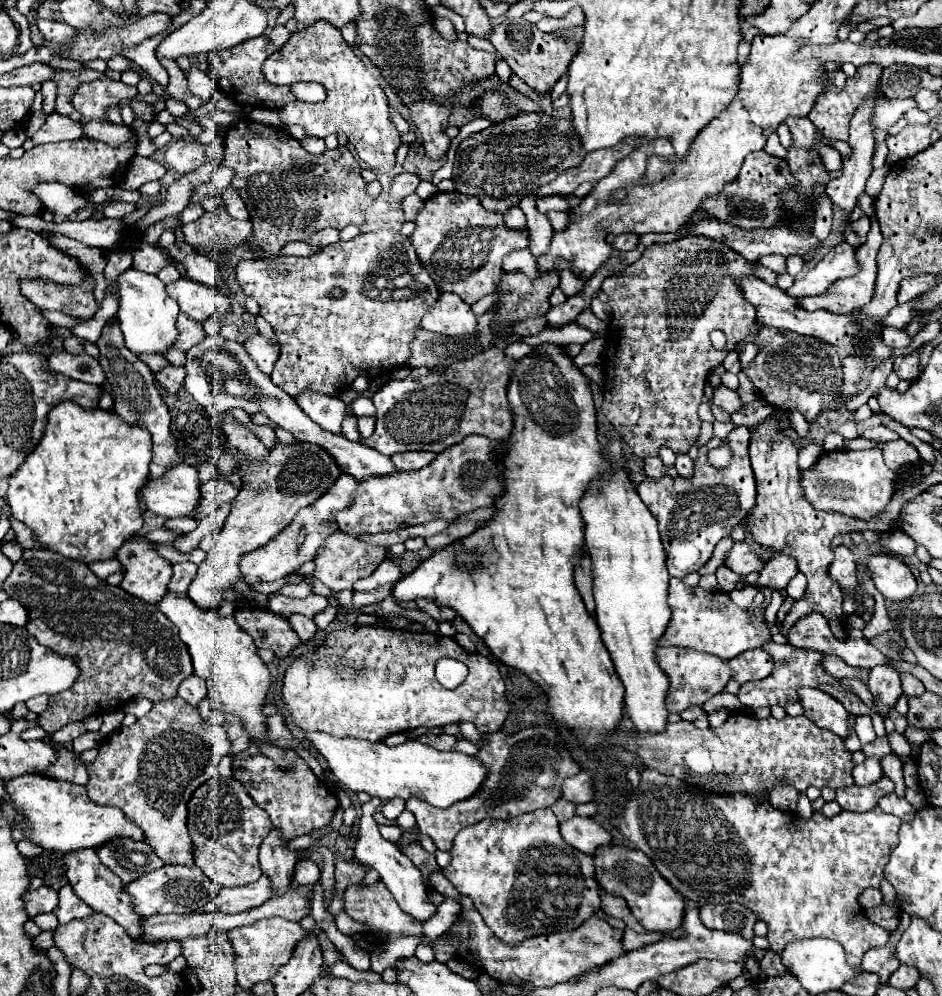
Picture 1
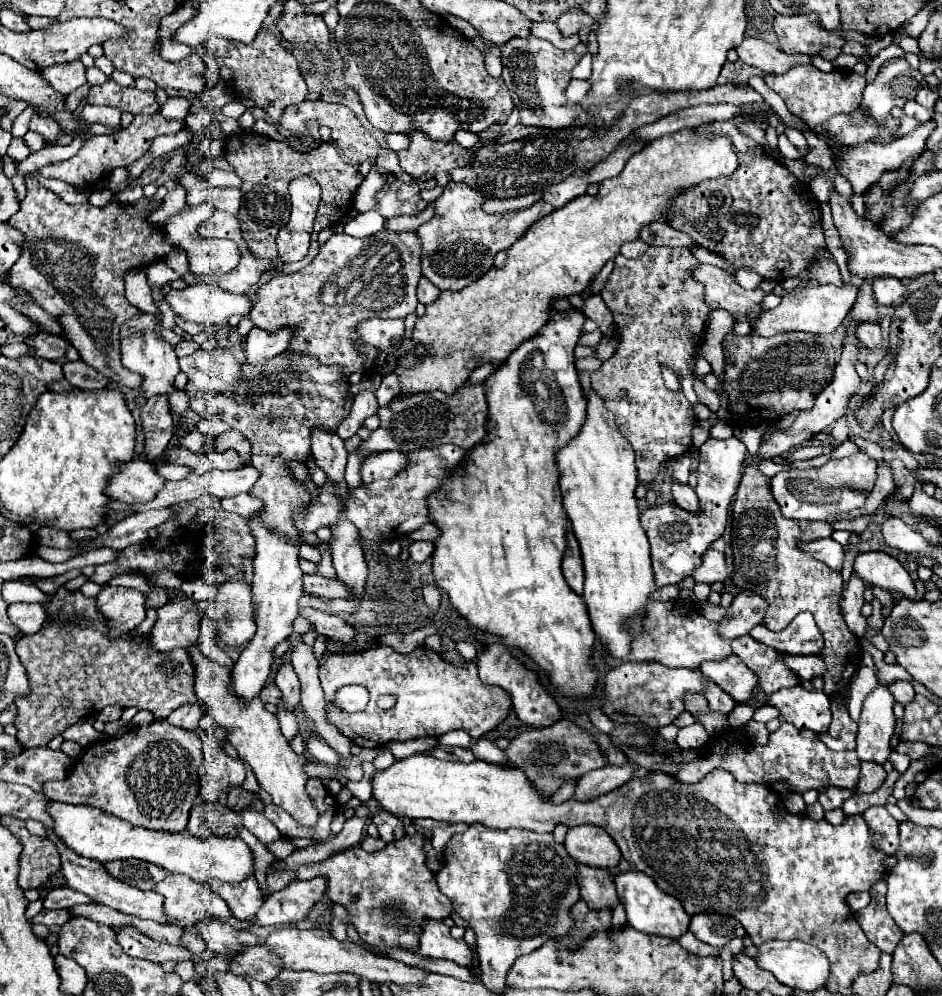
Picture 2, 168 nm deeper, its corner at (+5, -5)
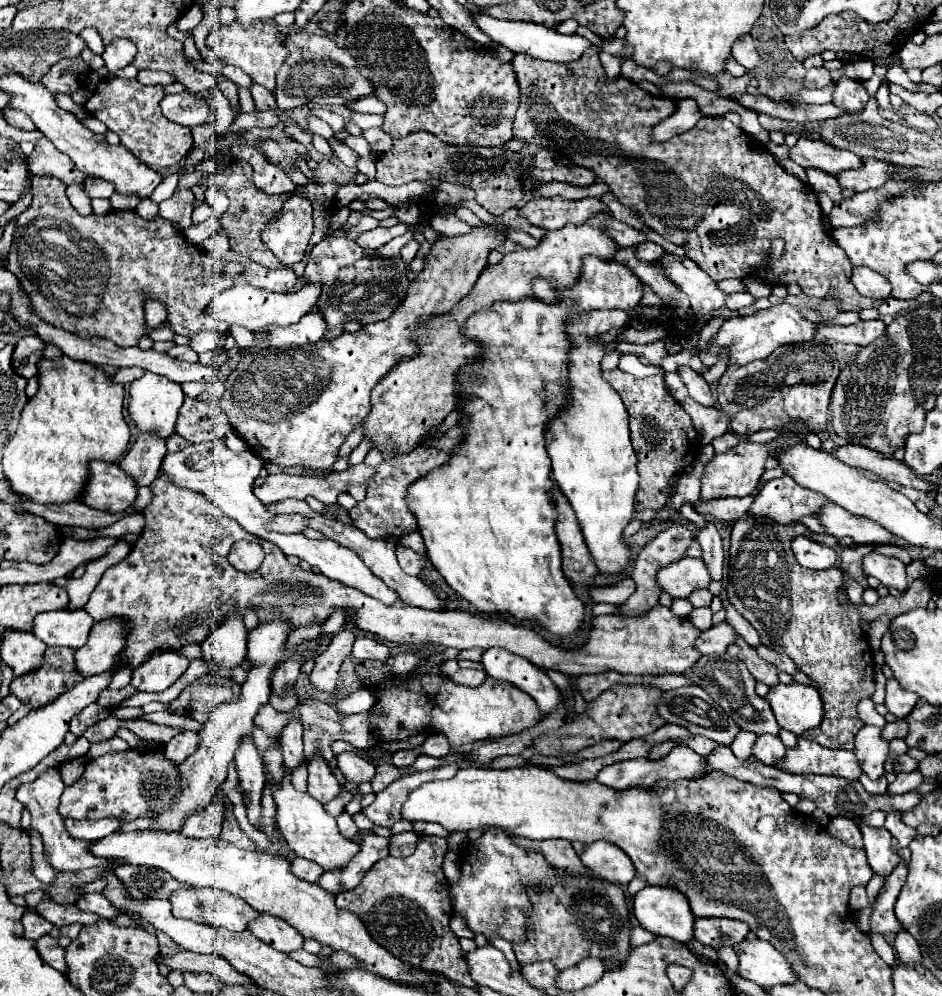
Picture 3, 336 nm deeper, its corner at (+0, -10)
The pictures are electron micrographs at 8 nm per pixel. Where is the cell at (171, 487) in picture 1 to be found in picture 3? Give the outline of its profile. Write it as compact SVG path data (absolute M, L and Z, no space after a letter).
M92 461L92 479L82 503L109 513L121 513L138 497L136 481L118 463Z

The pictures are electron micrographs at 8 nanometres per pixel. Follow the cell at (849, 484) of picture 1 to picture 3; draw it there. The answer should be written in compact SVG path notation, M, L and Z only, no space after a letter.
M790 475L768 481L762 491L756 495L750 515L764 515L774 519L776 523L788 525L808 515L818 515L824 505L830 501L820 493L800 487Z

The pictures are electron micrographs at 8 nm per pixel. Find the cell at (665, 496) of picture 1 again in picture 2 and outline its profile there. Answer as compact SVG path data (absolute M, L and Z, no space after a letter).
M737 438L729 440L707 440L699 452L699 482L697 482L697 496L701 502L701 512L691 514L677 504L663 504L657 508L647 508L641 514L641 526L649 538L651 544L651 564L653 564L653 576L657 588L677 584L683 578L691 576L691 572L701 564L701 554L709 548L711 542L715 542L723 532L727 524L727 512L729 504L737 492L741 472L745 466L745 444Z

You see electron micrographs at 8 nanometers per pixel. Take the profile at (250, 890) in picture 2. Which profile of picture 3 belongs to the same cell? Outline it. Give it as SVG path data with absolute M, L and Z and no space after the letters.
M258 911L256 919L248 923L248 931L252 931L258 939L268 943L270 947L284 953L300 949L304 941L304 937L294 927L290 927L284 919L276 919L276 915L264 911Z

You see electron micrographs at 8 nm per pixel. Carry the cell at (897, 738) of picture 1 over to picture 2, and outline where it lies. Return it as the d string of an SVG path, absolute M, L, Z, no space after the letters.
M893 752L891 756L889 756L889 762L893 764L893 768L897 770L897 772L905 772L907 768L909 768L909 762L911 762L911 758L909 756L905 756L905 754L897 754L897 752Z

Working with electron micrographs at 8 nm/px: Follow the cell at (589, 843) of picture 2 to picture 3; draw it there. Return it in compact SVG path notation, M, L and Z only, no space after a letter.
M596 841L596 843L584 845L580 859L598 877L616 885L628 885L636 875L628 855L624 855L624 851L620 851L616 845L608 841Z

